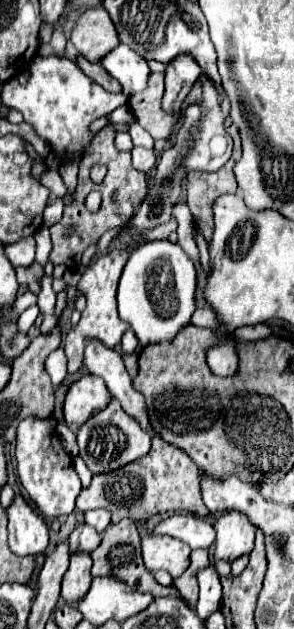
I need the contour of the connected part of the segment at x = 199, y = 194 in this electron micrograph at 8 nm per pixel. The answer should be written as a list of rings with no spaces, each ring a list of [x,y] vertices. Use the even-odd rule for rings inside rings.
[[[228,122],[226,130],[234,138],[234,154],[228,160],[228,164],[216,172],[188,172],[188,206],[194,216],[196,230],[202,232],[208,244],[214,234],[214,220],[212,220],[214,200],[222,194],[234,194],[238,188],[232,168],[242,156],[240,134],[238,134],[238,126],[234,126],[232,122]]]

